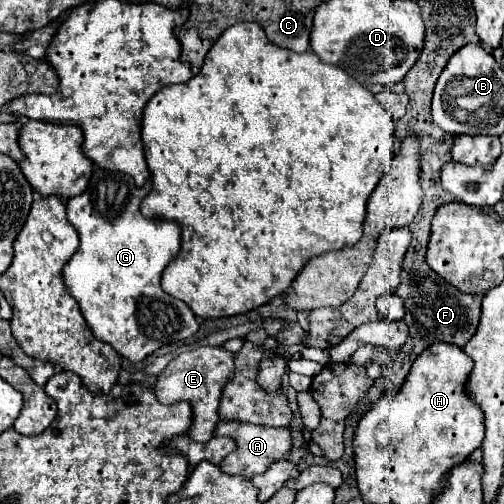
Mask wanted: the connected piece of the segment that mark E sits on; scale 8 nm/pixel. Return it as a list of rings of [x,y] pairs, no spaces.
[[[214,346],[196,348],[196,350],[184,352],[178,358],[174,358],[158,374],[154,394],[160,404],[174,404],[174,400],[186,400],[192,406],[192,426],[190,426],[188,434],[192,440],[206,442],[212,438],[214,426],[220,420],[218,402],[220,402],[220,394],[226,384],[226,378],[232,374],[232,370],[234,370],[232,354],[226,352],[224,348],[214,348]]]

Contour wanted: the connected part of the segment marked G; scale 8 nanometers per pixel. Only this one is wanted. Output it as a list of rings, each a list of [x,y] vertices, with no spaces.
[[[94,168],[88,188],[68,200],[66,216],[68,222],[80,236],[80,248],[70,258],[70,262],[62,268],[62,280],[70,296],[80,306],[82,316],[86,318],[94,336],[102,342],[108,342],[120,356],[140,362],[154,350],[168,344],[168,338],[182,338],[182,322],[196,322],[192,310],[168,296],[160,288],[162,270],[176,258],[180,250],[180,224],[172,220],[150,220],[142,216],[140,202],[150,192],[152,184],[148,182],[142,188],[136,188],[134,178],[124,172],[108,172],[102,168]]]

